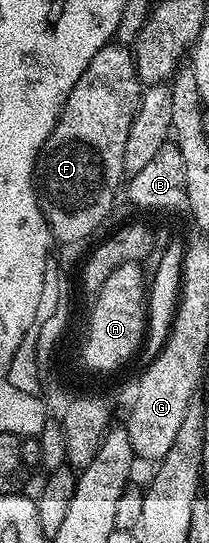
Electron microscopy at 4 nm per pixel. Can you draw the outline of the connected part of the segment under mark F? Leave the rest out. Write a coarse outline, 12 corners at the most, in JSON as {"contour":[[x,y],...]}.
{"contour":[[100,48],[34,161],[57,241],[96,233],[124,186],[143,89]]}

